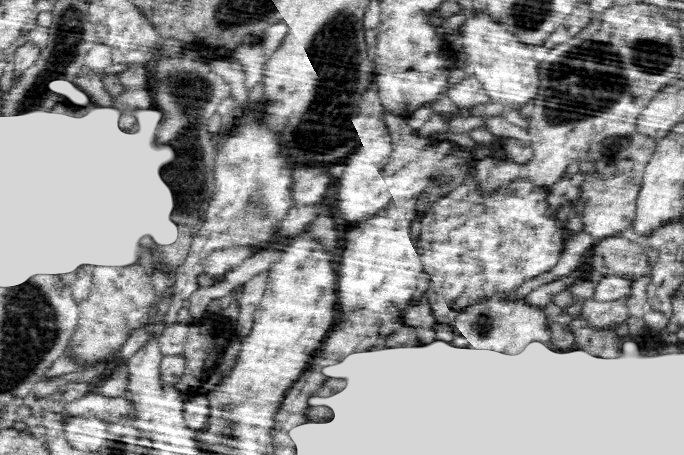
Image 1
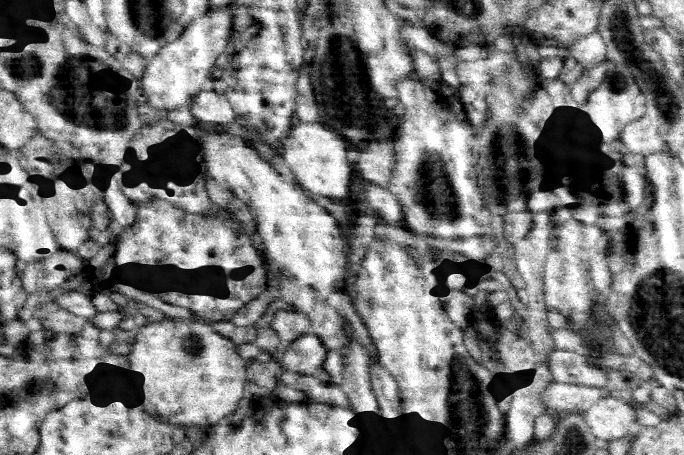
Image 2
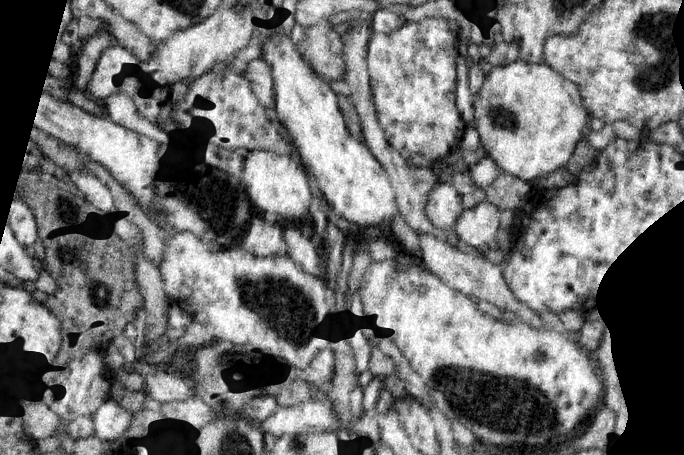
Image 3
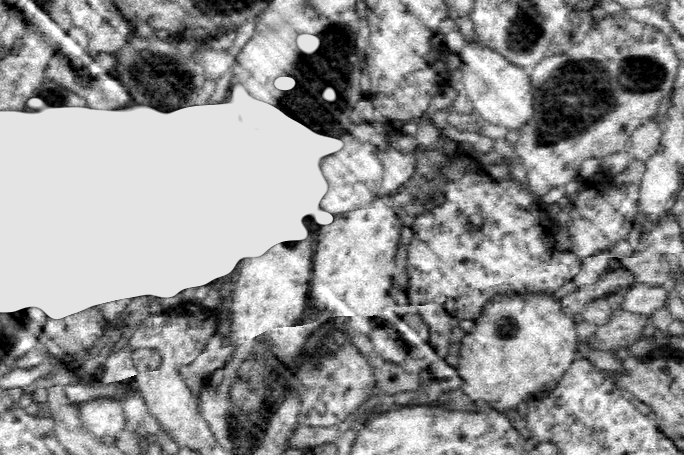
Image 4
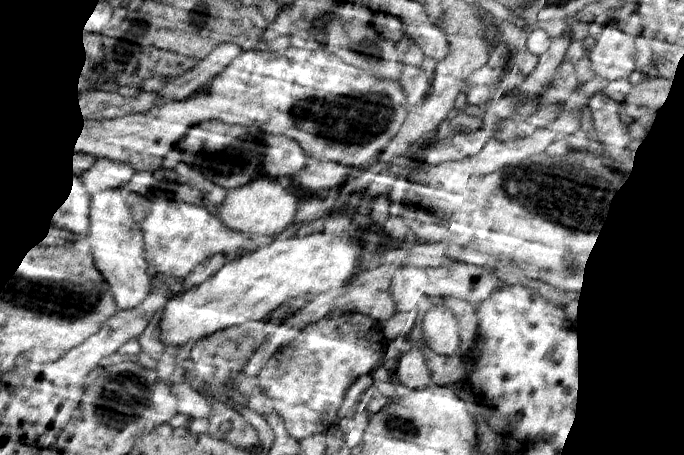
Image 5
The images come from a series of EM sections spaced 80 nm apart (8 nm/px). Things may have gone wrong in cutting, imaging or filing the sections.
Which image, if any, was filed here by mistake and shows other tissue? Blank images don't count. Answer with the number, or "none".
none

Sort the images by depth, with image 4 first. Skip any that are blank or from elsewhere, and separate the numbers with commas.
4, 1, 2, 3, 5

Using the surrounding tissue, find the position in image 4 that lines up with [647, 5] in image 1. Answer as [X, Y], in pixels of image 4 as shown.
[637, 21]

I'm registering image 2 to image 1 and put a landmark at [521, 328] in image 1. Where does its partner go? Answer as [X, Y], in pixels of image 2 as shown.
[155, 341]

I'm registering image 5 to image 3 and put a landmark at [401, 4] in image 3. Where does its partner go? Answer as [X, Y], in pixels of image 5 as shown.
[257, 428]

